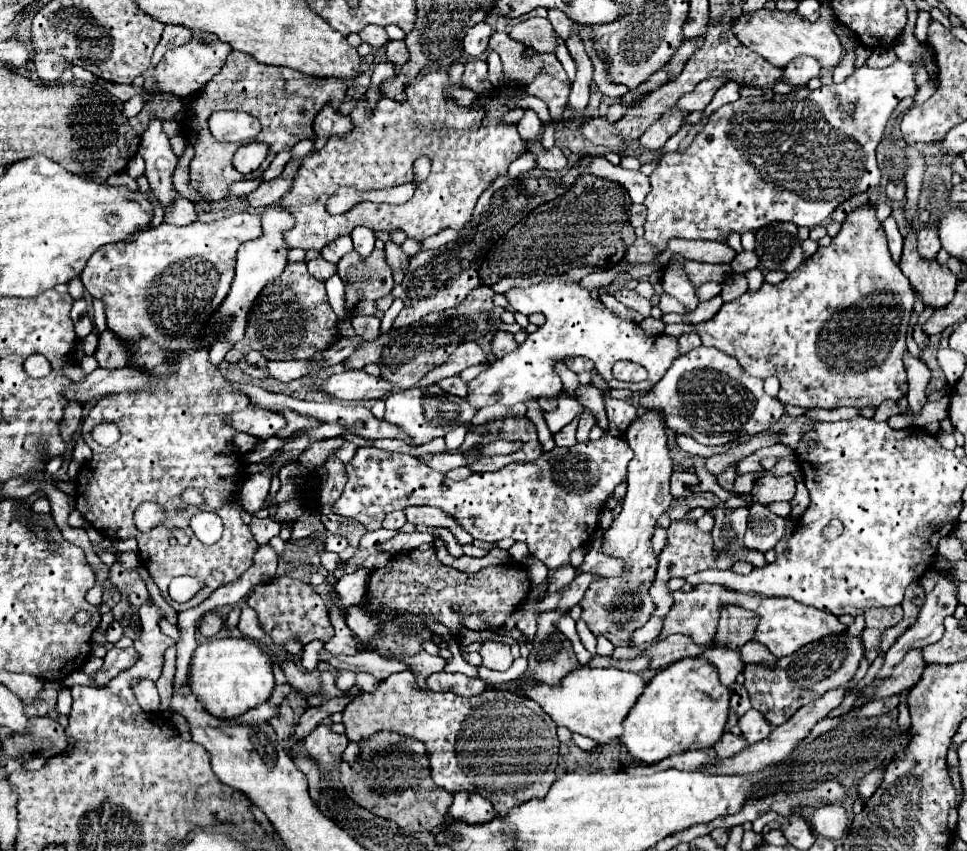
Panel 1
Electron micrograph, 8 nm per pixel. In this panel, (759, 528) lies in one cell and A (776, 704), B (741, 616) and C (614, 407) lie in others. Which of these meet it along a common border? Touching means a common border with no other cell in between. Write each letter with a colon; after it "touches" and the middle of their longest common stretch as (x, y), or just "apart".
A: apart
B: apart
C: apart

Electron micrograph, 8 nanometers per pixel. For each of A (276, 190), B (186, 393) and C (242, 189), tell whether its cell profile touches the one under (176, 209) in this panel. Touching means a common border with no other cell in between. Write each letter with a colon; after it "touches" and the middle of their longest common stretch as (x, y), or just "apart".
A: apart
B: touches (179, 225)
C: apart

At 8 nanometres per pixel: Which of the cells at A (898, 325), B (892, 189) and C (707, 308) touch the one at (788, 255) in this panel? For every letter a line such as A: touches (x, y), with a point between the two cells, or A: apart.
A: touches (800, 267)
B: apart
C: apart

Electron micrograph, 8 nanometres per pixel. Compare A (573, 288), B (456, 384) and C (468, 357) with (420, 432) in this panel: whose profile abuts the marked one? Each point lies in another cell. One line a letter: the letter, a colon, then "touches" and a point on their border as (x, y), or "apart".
A: touches (471, 403)
B: touches (449, 392)
C: touches (427, 384)

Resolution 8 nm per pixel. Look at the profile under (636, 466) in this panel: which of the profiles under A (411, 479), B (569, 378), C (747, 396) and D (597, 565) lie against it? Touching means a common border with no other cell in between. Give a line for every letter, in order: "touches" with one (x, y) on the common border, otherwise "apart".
A: touches (630, 456)
B: apart
C: touches (661, 415)
D: touches (613, 555)

